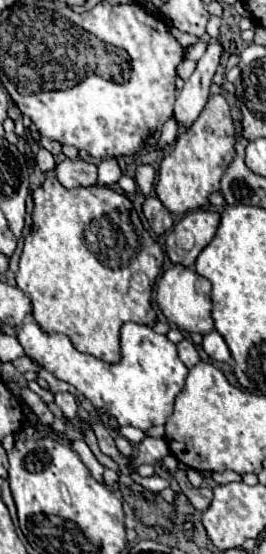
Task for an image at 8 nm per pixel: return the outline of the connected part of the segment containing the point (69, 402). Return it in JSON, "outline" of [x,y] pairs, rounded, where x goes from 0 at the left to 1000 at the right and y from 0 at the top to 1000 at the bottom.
{"outline":[[[211,709],[211,731],[233,738],[233,745],[271,760],[286,753],[286,738],[293,738],[293,727],[286,727],[286,717],[271,709]]]}

